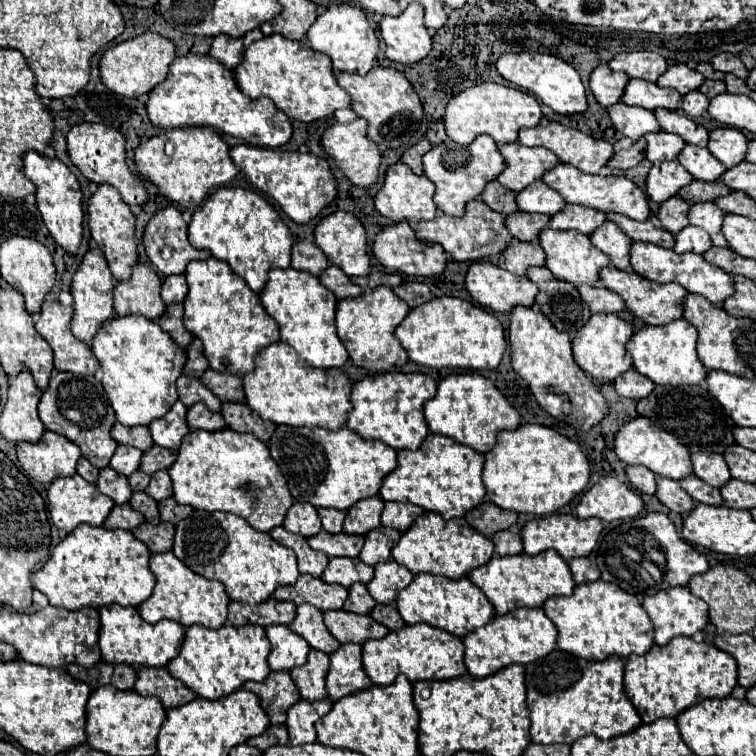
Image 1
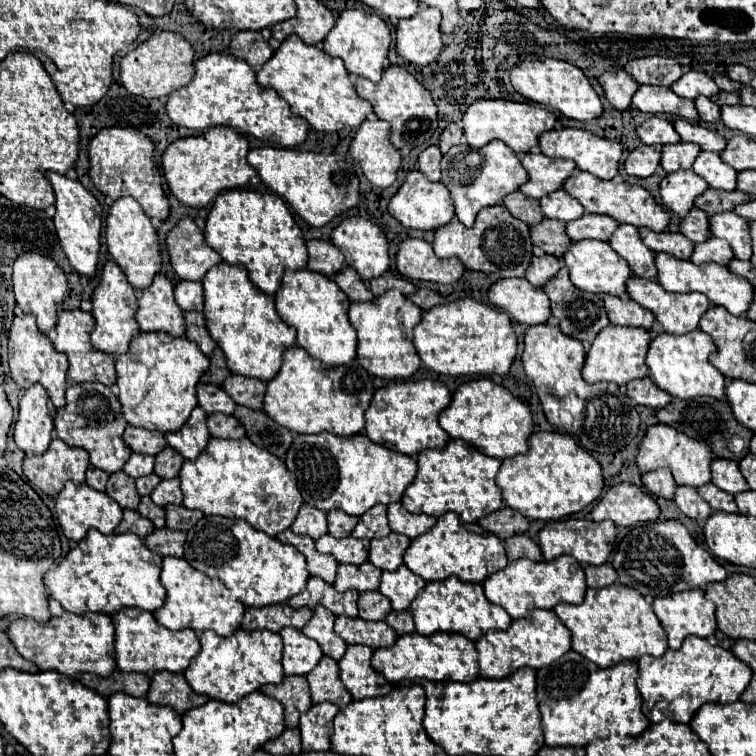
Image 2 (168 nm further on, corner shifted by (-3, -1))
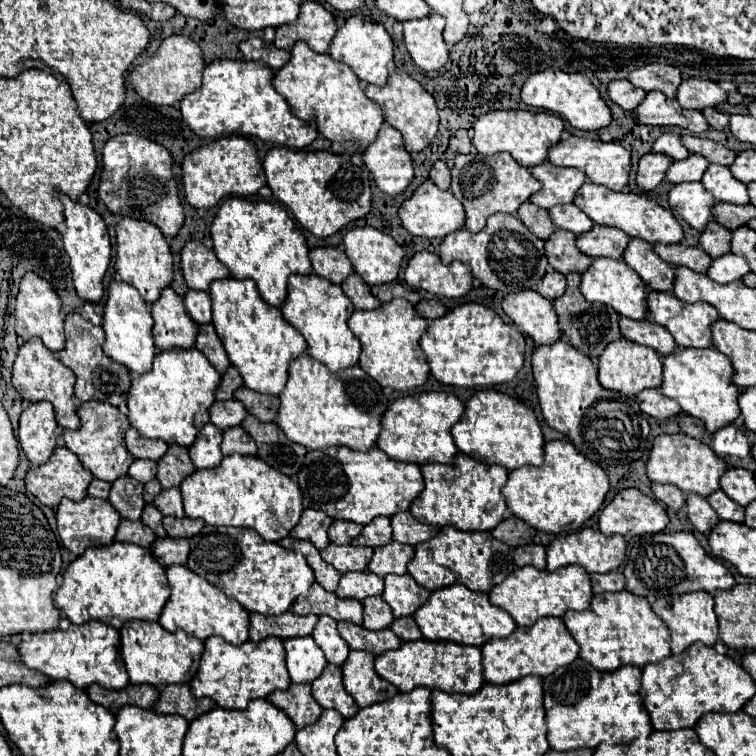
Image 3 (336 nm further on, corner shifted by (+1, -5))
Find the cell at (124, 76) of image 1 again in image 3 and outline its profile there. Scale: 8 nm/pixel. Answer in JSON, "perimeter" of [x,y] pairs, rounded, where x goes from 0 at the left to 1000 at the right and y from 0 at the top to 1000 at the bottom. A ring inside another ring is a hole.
{"perimeter":[[[225,48],[214,53],[212,63],[206,66],[204,74],[198,74],[193,82],[183,85],[172,98],[169,98],[169,114],[180,119],[183,127],[201,138],[225,138],[235,140],[241,127],[257,122],[267,106],[267,93],[270,93],[270,79],[265,61],[249,50],[249,48]]]}

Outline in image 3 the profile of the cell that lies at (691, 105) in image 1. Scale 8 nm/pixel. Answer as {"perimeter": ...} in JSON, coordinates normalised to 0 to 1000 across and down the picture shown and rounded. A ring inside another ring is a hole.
{"perimeter":[[[931,143],[929,151],[931,151],[934,161],[937,161],[942,169],[947,169],[947,172],[955,172],[955,169],[963,167],[963,153],[958,153],[955,148],[950,148],[950,146],[944,146],[944,143]]]}

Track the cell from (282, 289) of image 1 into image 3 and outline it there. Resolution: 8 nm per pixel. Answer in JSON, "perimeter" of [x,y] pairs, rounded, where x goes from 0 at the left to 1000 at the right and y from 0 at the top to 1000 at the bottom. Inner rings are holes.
{"perimeter":[[[386,362],[381,368],[381,392],[370,410],[376,423],[384,426],[405,447],[407,455],[405,466],[413,474],[423,476],[437,492],[474,481],[476,452],[458,429],[463,415],[468,413],[468,405],[447,376],[437,376],[431,368],[423,368],[418,362],[413,365]]]}

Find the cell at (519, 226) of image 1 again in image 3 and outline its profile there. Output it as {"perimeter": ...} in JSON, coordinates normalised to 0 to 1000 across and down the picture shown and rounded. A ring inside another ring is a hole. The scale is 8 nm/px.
{"perimeter":[[[733,304],[730,312],[720,320],[722,341],[733,357],[741,362],[751,360],[772,360],[778,354],[780,339],[770,336],[759,323],[762,310],[749,304]]]}

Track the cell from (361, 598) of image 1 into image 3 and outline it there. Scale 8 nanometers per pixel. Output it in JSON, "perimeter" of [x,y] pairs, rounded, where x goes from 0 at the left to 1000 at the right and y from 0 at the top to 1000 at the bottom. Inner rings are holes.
{"perimeter":[[[489,788],[479,794],[481,802],[481,828],[487,833],[508,833],[519,825],[521,812],[516,810],[516,802],[503,788]]]}

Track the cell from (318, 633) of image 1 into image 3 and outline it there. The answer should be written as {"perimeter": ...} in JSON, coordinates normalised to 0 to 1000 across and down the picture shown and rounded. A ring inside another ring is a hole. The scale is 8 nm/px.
{"perimeter":[[[423,815],[421,817],[421,825],[415,828],[415,836],[413,836],[413,844],[415,849],[429,860],[431,865],[431,873],[437,878],[444,878],[444,881],[452,881],[463,857],[460,852],[450,844],[447,833],[444,833],[444,823],[437,817],[437,815]]]}

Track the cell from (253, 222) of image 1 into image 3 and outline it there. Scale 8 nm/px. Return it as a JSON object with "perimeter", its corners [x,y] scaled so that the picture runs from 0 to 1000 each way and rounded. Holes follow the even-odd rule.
{"perimeter":[[[307,259],[296,265],[283,286],[278,315],[288,344],[304,357],[304,362],[310,368],[336,370],[341,386],[357,405],[373,405],[384,362],[413,360],[405,317],[373,272],[362,272],[357,267],[331,267]]]}

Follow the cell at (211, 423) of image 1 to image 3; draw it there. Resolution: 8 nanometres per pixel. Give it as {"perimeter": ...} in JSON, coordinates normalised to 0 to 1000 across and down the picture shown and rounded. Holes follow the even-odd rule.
{"perimeter":[[[307,563],[307,566],[299,566],[294,571],[294,587],[291,587],[291,595],[294,601],[339,601],[339,587],[336,582],[317,566],[317,563]]]}

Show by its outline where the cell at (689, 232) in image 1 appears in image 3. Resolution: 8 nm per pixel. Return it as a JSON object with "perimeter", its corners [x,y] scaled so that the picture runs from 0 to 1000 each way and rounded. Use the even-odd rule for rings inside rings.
{"perimeter":[[[963,333],[963,336],[958,336],[958,339],[942,341],[942,349],[937,352],[934,365],[937,365],[939,370],[952,373],[952,376],[963,376],[963,373],[979,370],[989,357],[992,357],[992,354],[989,354],[987,344],[981,344],[981,339],[974,339],[974,336],[968,336],[968,333]]]}

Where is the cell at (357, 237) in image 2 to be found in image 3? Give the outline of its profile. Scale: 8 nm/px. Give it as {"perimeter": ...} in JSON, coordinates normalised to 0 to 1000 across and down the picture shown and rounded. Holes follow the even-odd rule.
{"perimeter":[[[471,299],[455,310],[452,325],[487,378],[524,370],[534,333],[519,312],[492,299]]]}

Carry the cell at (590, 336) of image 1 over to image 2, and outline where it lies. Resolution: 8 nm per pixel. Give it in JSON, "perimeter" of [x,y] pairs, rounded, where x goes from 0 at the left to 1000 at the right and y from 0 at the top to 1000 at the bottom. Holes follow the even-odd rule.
{"perimeter":[[[802,431],[791,444],[788,450],[783,452],[778,468],[775,468],[775,481],[772,481],[772,489],[770,489],[770,497],[778,508],[786,508],[786,505],[812,505],[812,508],[831,508],[833,503],[841,503],[841,500],[854,500],[860,497],[860,489],[854,487],[854,479],[852,479],[852,471],[857,466],[857,458],[860,458],[860,442],[857,437],[849,437],[849,434],[839,434],[839,431]]]}

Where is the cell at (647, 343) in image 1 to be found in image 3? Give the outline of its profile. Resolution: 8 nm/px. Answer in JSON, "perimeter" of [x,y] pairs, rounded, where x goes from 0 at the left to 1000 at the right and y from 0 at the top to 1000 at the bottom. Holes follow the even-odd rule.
{"perimeter":[[[894,460],[894,466],[876,474],[878,500],[876,500],[876,521],[884,526],[892,526],[899,540],[918,550],[931,556],[937,571],[947,571],[950,566],[966,561],[979,548],[976,540],[976,524],[979,516],[968,508],[968,481],[963,471],[950,466],[947,460]]]}

